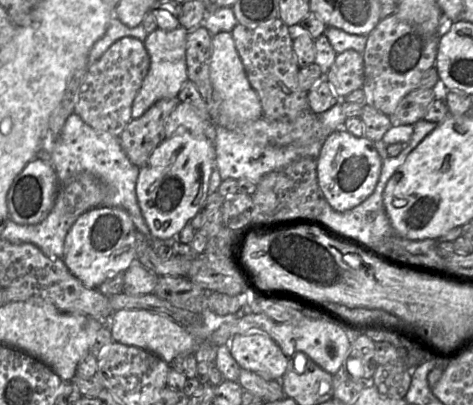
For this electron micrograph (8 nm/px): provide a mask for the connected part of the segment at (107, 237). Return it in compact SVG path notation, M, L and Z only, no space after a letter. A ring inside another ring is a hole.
M97 207L81 214L65 237L62 260L69 271L88 289L97 289L105 280L125 272L136 259L136 228L130 215L119 207Z

